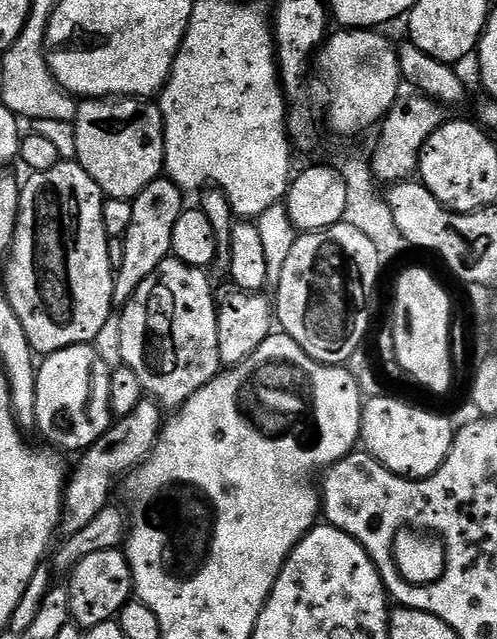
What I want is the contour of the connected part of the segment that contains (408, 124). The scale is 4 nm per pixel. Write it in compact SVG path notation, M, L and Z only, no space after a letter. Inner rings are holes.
M426 97L414 98L400 98L392 104L390 111L378 124L379 140L371 151L369 164L374 178L380 184L383 182L383 185L390 185L414 176L419 165L419 150L423 148L423 143L445 122L444 108L435 100Z

